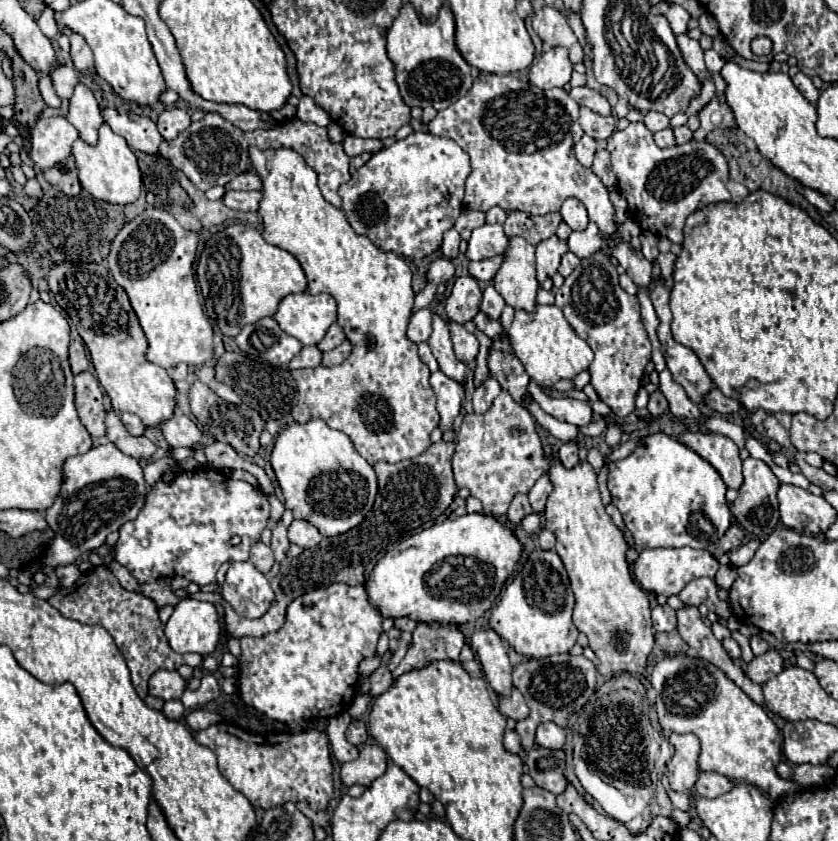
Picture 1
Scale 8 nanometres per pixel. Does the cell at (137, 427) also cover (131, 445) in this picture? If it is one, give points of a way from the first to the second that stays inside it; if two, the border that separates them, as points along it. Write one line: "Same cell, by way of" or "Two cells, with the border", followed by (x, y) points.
Two cells, with the border (119, 413), (119, 418), (121, 419), (123, 426), (127, 429), (127, 432), (129, 432), (129, 434), (138, 437), (144, 436)

